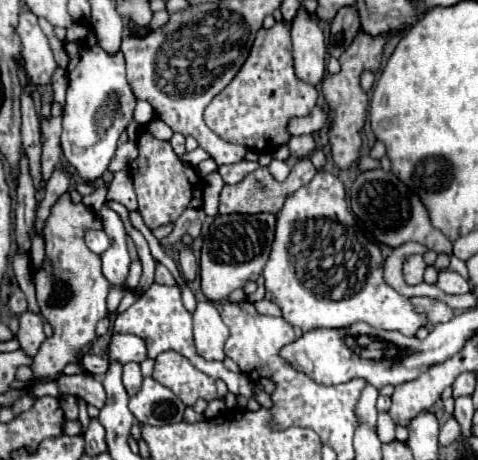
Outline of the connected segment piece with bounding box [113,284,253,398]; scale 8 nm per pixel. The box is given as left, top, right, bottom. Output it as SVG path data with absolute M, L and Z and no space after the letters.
M151 284L151 288L145 290L131 308L127 308L123 314L117 314L117 318L113 322L113 332L139 336L147 344L147 356L149 358L157 358L165 350L175 350L175 352L183 354L195 368L203 370L211 378L221 378L233 394L239 394L239 396L245 396L245 398L253 398L253 384L251 384L251 380L245 374L233 374L233 372L229 372L223 366L223 362L203 360L195 352L191 314L185 310L185 306L181 302L181 290L175 288L175 286Z

